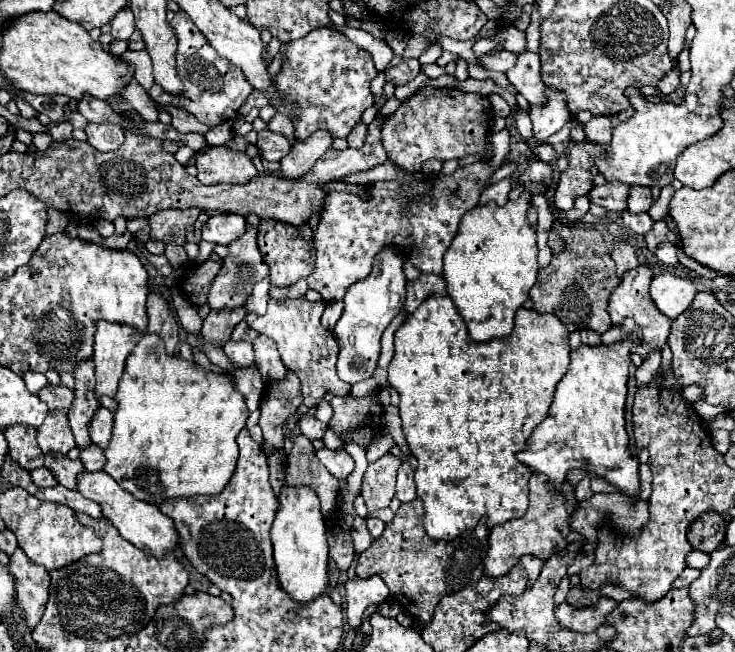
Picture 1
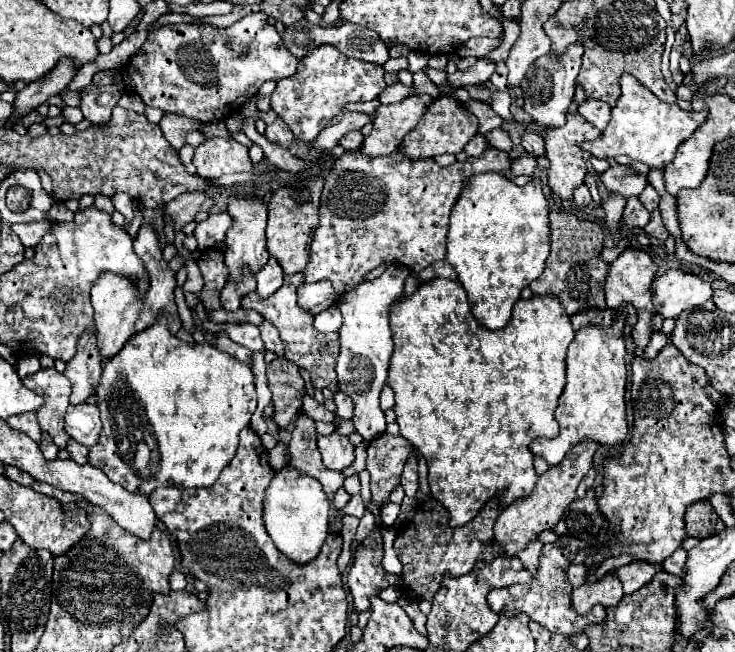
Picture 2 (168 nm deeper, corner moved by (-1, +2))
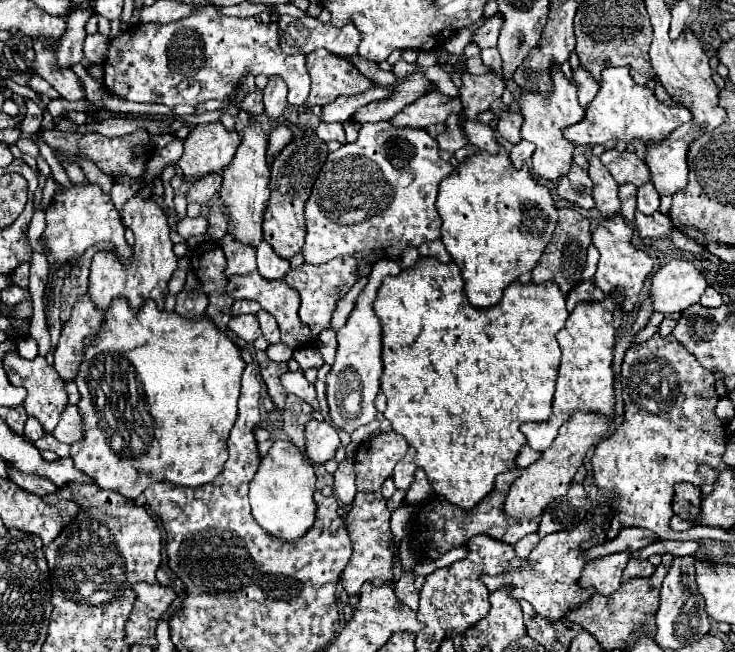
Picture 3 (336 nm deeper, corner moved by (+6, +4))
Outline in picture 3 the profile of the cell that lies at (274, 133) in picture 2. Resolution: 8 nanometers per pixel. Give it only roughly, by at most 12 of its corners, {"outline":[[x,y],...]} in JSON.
{"outline":[[270,78],[264,88],[266,116],[276,120],[286,108],[286,82]]}

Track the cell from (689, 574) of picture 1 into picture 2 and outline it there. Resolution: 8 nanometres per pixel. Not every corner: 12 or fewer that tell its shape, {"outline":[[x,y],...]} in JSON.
{"outline":[[681,548],[669,556],[663,570],[669,574],[687,574],[687,552]]}

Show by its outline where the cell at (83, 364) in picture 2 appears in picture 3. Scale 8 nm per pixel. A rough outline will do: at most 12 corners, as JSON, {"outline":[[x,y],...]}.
{"outline":[[84,294],[64,324],[54,368],[74,380],[84,338],[100,330],[104,316]]}

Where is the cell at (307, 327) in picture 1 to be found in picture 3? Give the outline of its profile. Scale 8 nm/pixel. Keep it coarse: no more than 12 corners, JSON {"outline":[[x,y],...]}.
{"outline":[[258,272],[228,278],[234,300],[250,298],[278,320],[292,350],[310,342],[298,292]]}

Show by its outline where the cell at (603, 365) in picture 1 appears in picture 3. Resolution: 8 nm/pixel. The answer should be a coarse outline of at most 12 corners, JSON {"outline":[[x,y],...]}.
{"outline":[[580,302],[556,334],[552,414],[520,430],[544,452],[576,412],[614,414],[612,314]]}

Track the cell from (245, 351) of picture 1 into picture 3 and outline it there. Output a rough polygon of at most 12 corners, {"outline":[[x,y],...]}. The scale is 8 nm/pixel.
{"outline":[[254,314],[234,316],[228,328],[244,342],[262,332]]}

